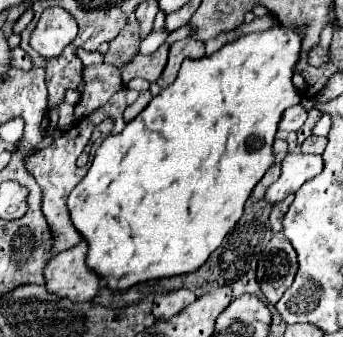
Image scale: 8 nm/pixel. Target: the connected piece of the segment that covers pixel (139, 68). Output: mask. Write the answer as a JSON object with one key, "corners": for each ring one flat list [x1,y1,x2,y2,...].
{"corners":[[163,43,149,57,143,57,137,53,133,57,133,61,121,69,123,71,123,85,127,85,135,77,141,77,141,79,147,79,149,83,155,83,167,65,167,51,169,51,169,45]]}

